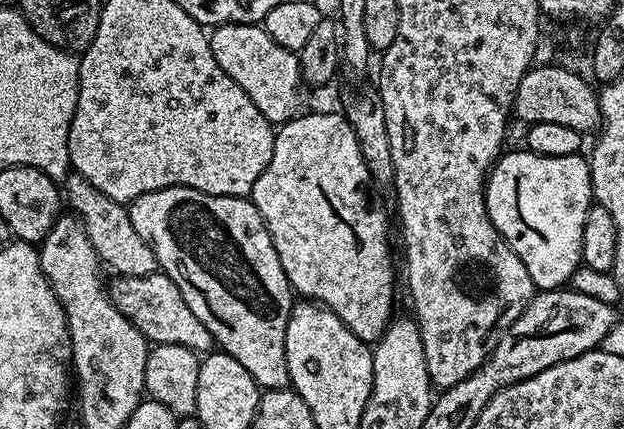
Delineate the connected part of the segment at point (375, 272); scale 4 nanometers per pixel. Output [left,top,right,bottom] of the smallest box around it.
[249,111,396,345]

